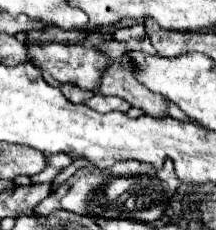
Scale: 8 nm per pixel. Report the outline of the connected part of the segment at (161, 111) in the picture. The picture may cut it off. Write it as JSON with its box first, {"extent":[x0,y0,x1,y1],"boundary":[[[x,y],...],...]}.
{"extent":[97,40,167,118],"boundary":[[[107,40],[107,42],[101,42],[97,50],[105,50],[105,54],[113,58],[113,66],[109,66],[109,70],[105,72],[99,92],[103,96],[121,96],[131,106],[145,110],[145,114],[163,118],[167,110],[167,100],[159,94],[153,94],[141,82],[135,80],[135,70],[129,58],[125,56],[127,54],[125,44],[117,40]]]}

